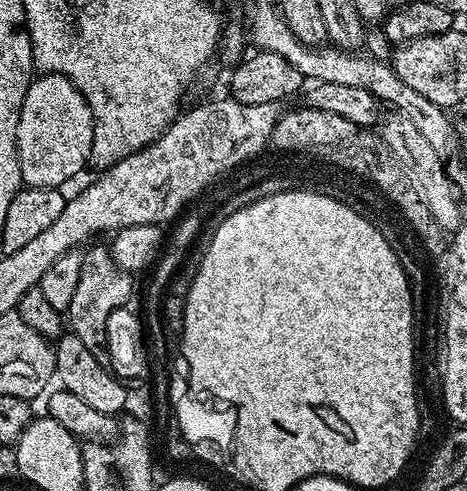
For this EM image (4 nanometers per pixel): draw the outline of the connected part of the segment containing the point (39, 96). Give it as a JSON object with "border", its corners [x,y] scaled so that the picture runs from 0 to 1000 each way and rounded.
{"border":[[[90,151],[75,157],[43,220],[34,293],[43,350],[56,379],[139,381],[137,375],[148,363],[163,360],[182,338],[188,338],[201,303],[201,246],[176,189],[143,159],[126,151]]]}

